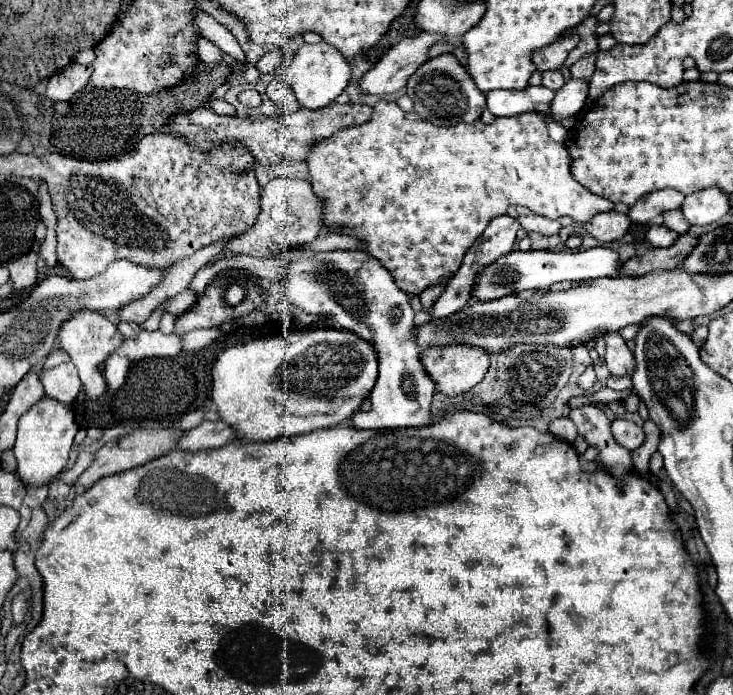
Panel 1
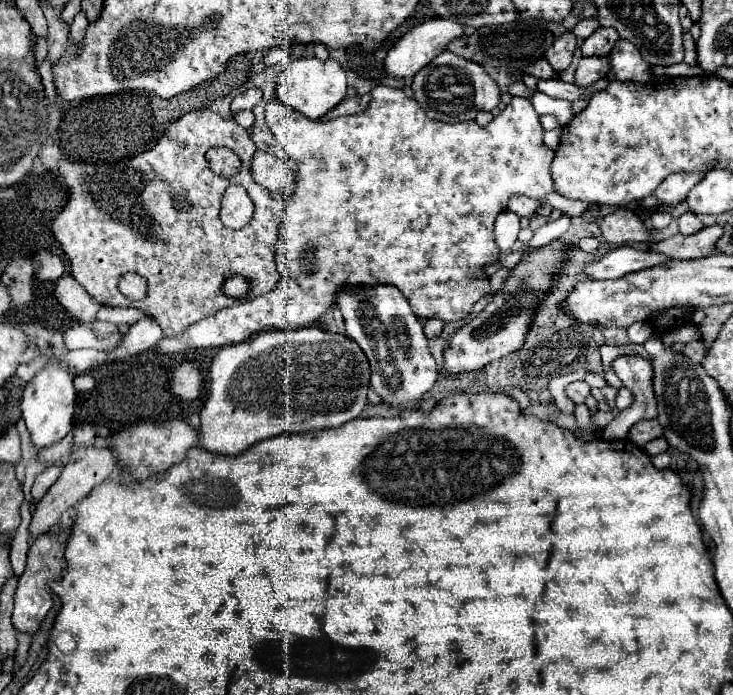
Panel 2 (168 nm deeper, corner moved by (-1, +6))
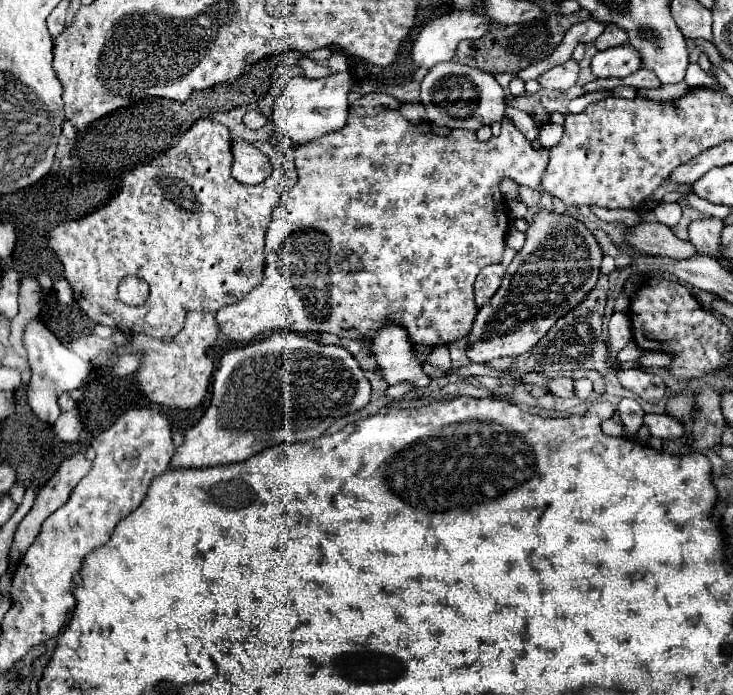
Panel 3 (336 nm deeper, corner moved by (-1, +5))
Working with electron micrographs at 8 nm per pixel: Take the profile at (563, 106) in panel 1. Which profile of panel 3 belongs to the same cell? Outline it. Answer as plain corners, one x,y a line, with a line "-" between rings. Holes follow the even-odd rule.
630,44
602,50
592,58
592,74
598,78
610,78
610,76
626,78
634,74
640,66
642,58
638,50
634,50

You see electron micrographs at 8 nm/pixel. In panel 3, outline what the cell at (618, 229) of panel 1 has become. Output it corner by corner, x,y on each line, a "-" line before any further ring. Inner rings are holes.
658,222
630,228
626,234
626,240
632,248
640,250
642,254
666,256
674,260
686,260
696,254
692,242
676,238
668,226
662,226

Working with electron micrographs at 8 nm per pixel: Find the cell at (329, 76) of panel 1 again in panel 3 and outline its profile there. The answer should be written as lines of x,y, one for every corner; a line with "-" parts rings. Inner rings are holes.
338,72
320,80
292,78
288,82
288,88
278,96
272,114
272,122
274,122
272,144
278,148
278,152
288,152
294,146
308,144
314,138
342,130
348,120
346,96
350,88
352,88
352,78
348,72

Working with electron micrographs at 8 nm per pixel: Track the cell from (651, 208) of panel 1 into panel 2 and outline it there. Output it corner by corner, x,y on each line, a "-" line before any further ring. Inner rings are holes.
674,173
670,177
666,177
658,189
654,191
654,197
658,197
660,205
664,207
674,207
680,201
686,199
688,191
700,181
700,177
696,173

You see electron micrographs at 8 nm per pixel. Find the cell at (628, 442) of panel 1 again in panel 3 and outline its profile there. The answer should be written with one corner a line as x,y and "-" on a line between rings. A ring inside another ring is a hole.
648,414
644,418
644,424
650,428
650,434
662,440
672,440
672,438
680,438
686,428
682,422
678,422
672,416
662,416
662,414

